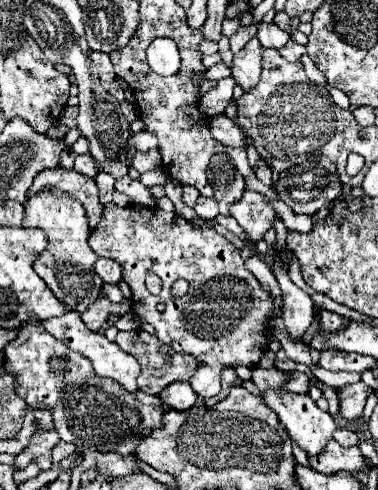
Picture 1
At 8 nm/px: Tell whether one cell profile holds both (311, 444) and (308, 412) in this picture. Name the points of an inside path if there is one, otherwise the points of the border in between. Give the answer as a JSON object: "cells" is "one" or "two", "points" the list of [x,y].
{"cells":"one","points":[[308,430]]}

